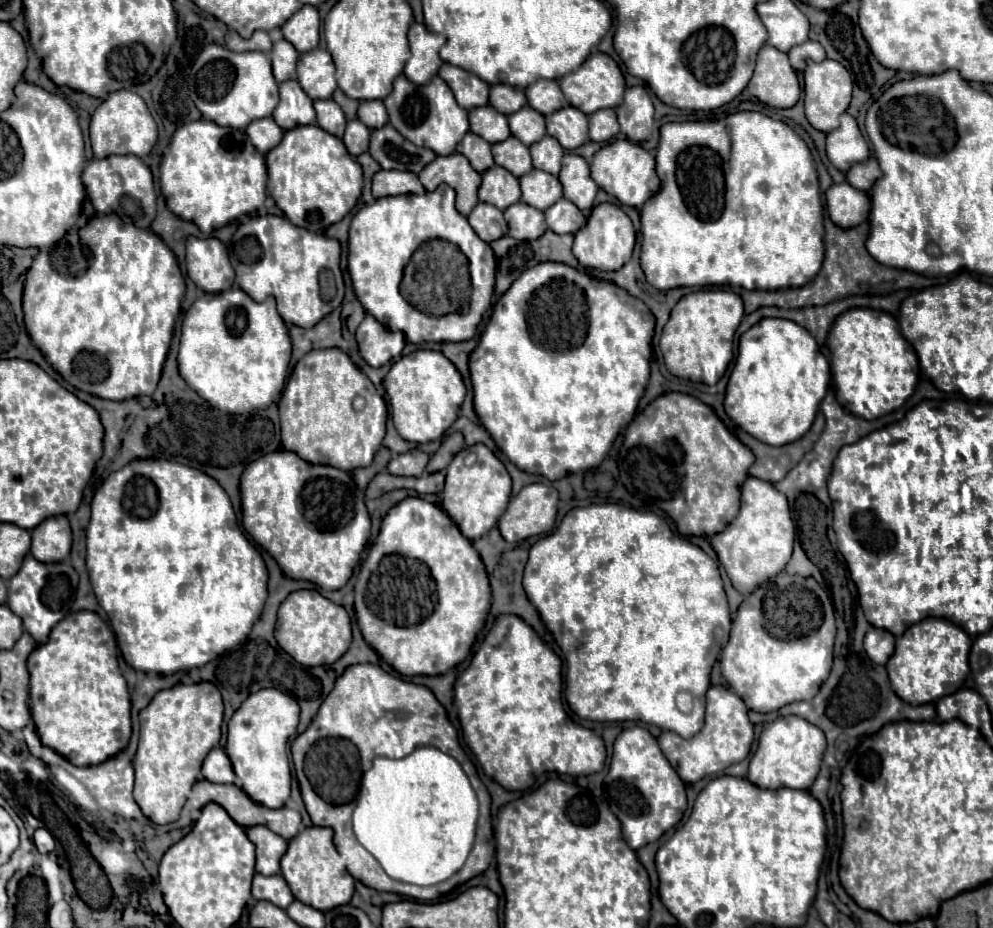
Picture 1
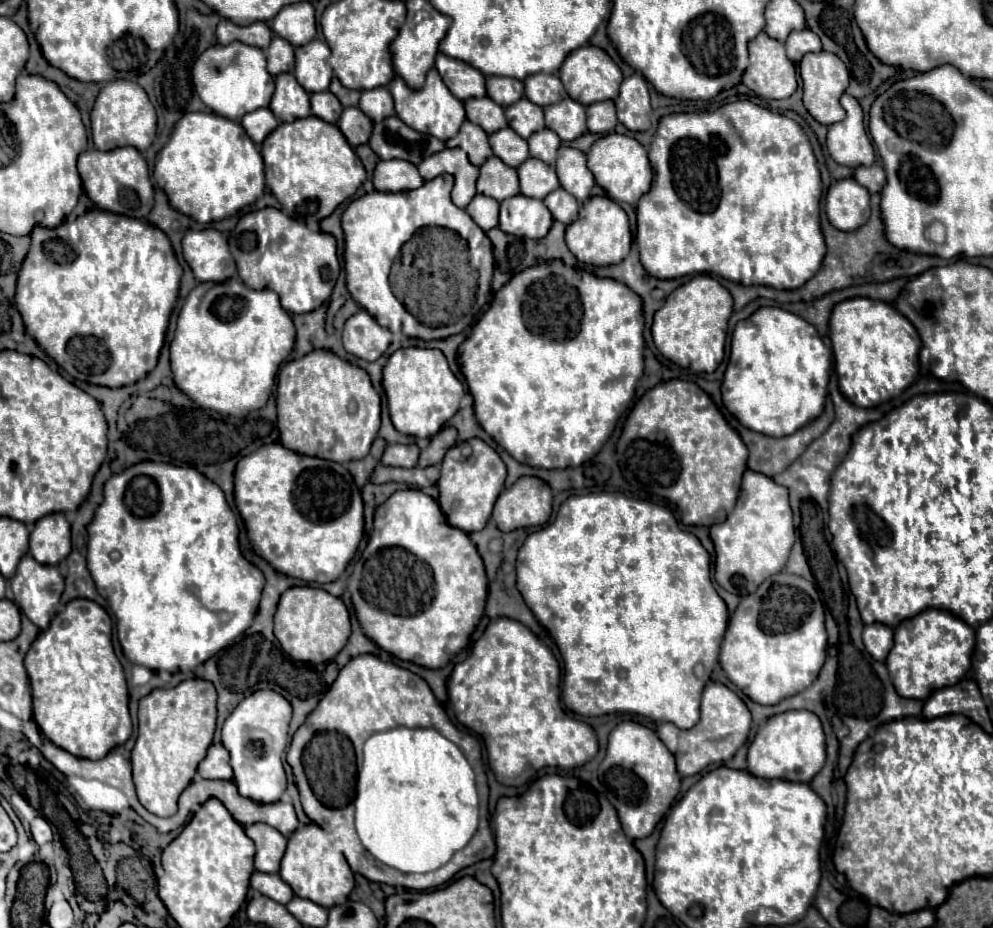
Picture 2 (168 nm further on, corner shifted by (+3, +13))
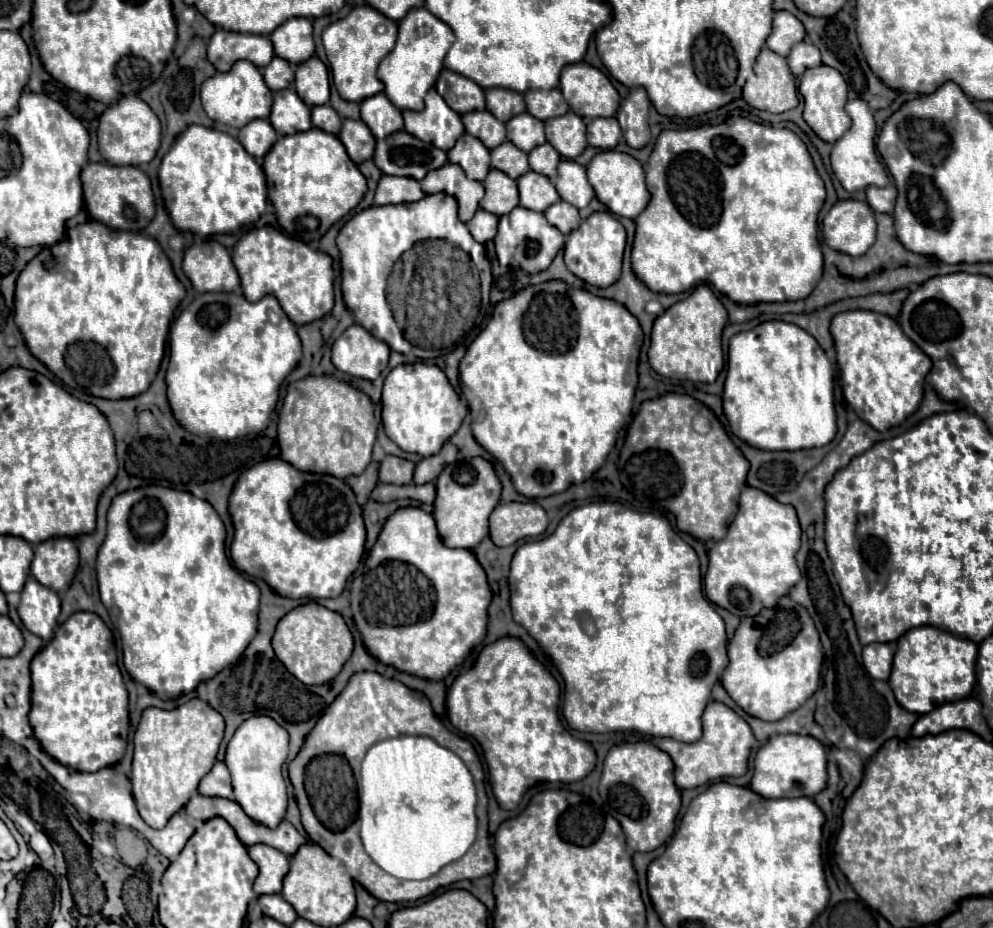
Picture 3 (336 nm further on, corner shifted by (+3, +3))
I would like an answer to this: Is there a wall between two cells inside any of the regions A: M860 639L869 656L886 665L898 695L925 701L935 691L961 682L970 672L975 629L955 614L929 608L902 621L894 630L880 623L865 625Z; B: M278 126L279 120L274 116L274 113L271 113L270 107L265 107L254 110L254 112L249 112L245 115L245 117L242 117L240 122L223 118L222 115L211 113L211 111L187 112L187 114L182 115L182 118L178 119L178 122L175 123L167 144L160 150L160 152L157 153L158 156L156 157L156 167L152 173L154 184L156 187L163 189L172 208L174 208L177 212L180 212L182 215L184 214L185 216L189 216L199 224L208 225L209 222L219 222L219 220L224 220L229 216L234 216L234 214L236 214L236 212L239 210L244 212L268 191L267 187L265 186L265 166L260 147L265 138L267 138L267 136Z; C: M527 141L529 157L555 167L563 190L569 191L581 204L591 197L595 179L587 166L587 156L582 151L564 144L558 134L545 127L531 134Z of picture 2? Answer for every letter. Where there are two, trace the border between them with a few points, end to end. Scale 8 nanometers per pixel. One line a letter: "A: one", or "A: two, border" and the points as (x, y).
A: two, border (894, 630), (892, 636), (893, 644), (886, 655), (884, 663)
B: two, border (240, 122), (243, 130), (259, 147)
C: two, border (563, 143), (556, 152), (555, 166)

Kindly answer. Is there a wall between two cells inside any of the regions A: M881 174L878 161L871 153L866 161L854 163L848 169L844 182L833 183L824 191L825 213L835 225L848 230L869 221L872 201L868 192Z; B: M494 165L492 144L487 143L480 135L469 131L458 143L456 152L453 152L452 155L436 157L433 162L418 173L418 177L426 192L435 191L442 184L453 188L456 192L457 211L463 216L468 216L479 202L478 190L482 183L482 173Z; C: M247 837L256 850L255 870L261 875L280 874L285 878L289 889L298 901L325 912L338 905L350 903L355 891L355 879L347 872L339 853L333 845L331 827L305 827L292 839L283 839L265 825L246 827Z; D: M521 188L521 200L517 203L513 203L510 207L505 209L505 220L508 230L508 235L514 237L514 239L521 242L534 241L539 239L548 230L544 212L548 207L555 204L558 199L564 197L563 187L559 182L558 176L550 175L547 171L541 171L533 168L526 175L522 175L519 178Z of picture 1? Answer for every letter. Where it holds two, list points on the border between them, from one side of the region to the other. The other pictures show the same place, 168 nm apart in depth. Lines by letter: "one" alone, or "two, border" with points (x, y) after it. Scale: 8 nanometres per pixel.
A: two, border (846, 179), (852, 186), (867, 193)
B: two, border (456, 152), (460, 152), (481, 174)
C: two, border (288, 840), (286, 848), (280, 857), (280, 873)
D: two, border (520, 201), (522, 200), (531, 206), (535, 206), (543, 212)

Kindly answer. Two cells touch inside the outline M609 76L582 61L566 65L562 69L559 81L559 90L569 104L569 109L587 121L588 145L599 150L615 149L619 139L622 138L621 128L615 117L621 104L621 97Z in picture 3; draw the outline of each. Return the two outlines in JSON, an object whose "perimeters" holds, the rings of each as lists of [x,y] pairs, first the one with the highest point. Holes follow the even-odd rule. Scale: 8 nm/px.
{"perimeters":[[[[582,61],[562,69],[559,90],[569,109],[586,121],[615,116],[621,97],[612,85],[609,74]]],[[[615,116],[587,120],[588,145],[599,150],[612,150],[621,138],[621,128]]]]}

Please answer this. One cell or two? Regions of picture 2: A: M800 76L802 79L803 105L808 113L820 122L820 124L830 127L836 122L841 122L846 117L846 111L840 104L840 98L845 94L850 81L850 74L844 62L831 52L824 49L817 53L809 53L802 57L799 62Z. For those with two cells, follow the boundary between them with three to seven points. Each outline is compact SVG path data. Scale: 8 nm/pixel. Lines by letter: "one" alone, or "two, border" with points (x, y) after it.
A: one

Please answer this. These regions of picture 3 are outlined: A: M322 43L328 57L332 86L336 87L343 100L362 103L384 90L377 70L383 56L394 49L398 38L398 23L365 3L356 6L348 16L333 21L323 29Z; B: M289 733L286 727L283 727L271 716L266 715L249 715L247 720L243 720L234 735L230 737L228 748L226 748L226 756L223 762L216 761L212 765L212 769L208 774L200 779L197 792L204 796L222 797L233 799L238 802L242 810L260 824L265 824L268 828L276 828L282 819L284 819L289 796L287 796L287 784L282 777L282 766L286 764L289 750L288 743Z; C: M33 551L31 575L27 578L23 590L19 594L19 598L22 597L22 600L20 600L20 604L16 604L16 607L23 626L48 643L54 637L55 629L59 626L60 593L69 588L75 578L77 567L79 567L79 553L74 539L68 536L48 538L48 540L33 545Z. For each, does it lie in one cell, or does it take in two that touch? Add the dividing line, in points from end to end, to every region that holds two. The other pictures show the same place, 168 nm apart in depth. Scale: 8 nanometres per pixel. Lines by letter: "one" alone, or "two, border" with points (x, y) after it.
A: one
B: two, border (224, 761), (230, 777), (233, 799)
C: two, border (31, 576), (45, 585), (59, 593)

